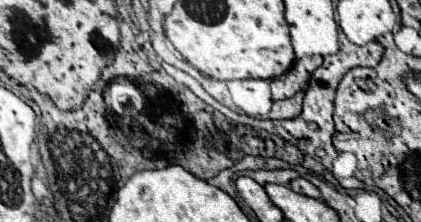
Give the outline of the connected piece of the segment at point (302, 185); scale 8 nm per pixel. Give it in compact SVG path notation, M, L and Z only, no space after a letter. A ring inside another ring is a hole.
M297 178L297 180L293 180L293 182L289 184L289 188L291 188L293 192L299 192L299 194L305 194L305 196L311 196L311 198L321 198L319 190L317 190L311 182L307 182L305 178Z

